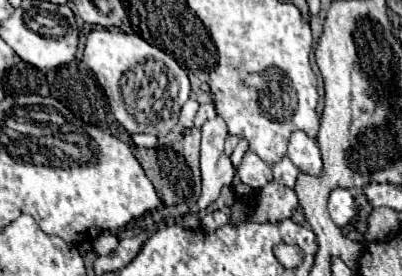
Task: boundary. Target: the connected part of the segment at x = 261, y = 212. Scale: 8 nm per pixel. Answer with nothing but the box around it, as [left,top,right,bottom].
[253,180,299,222]

